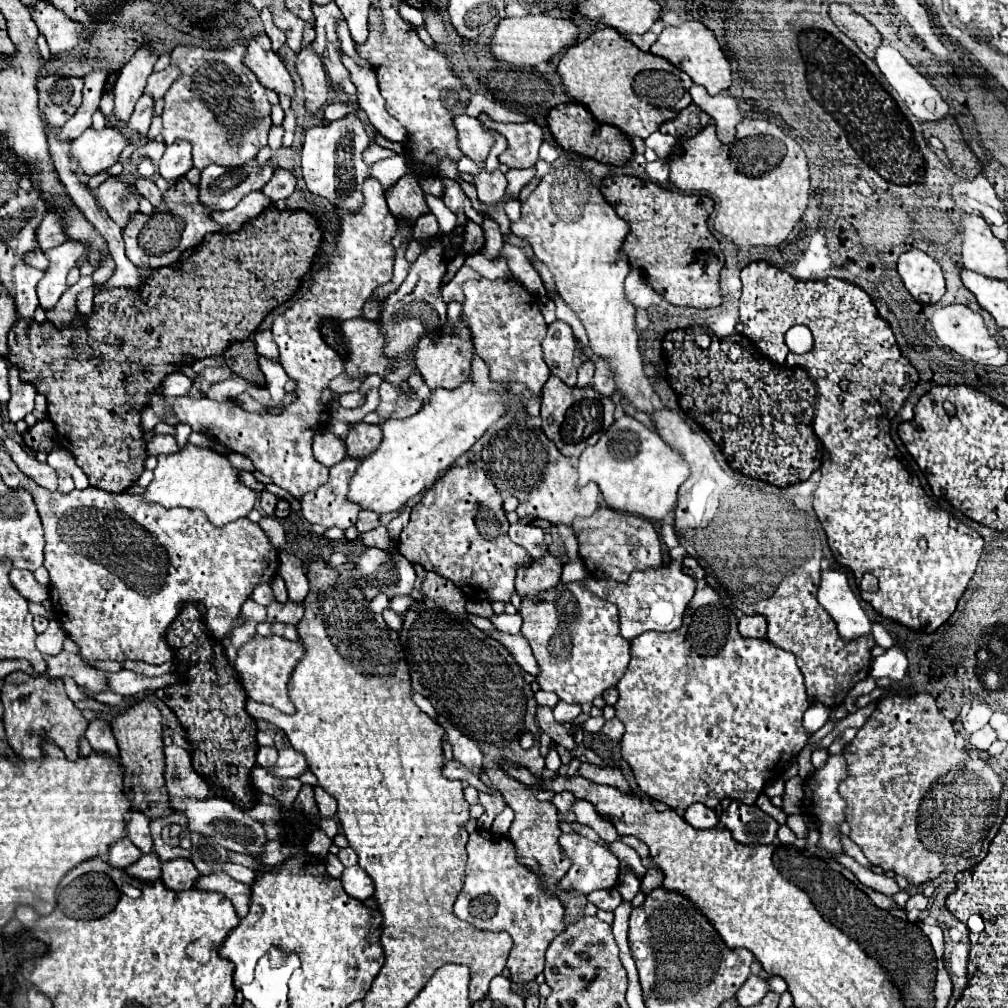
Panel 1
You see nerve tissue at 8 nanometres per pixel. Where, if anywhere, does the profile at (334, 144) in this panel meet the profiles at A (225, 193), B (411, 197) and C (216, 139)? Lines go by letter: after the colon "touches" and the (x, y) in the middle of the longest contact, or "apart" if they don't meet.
A: apart
B: touches (397, 181)
C: apart

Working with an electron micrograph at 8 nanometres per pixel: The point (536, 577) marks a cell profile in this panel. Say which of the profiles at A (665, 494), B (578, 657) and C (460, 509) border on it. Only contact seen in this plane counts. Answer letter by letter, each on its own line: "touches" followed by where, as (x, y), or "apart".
A: apart
B: touches (542, 594)
C: touches (517, 573)

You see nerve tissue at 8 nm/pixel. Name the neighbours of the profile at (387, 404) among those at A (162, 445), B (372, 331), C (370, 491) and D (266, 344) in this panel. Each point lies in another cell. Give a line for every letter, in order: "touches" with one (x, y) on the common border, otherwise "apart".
A: apart
B: touches (392, 384)
C: touches (404, 418)
D: apart

